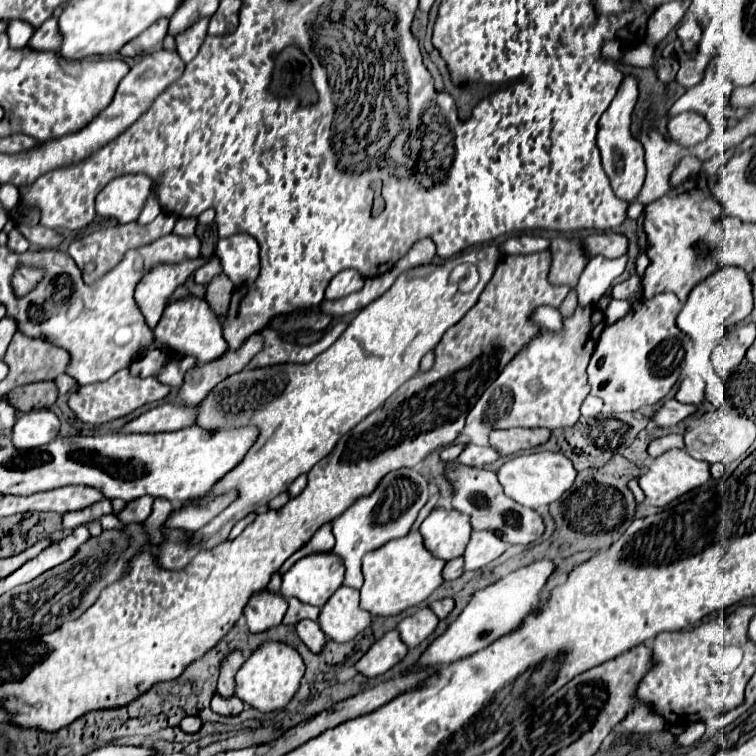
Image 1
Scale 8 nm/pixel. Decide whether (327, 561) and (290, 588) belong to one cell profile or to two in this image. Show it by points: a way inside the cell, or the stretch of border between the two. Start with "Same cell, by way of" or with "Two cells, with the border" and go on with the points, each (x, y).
Same cell, by way of (292, 575)

